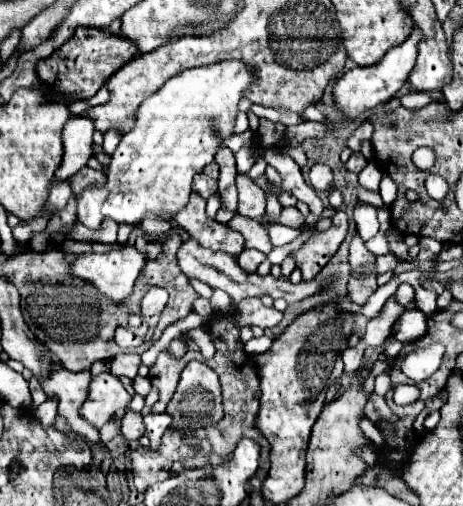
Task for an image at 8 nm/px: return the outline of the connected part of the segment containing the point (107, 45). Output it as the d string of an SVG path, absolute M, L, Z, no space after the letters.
M77 28L75 34L61 48L57 48L49 58L37 64L37 74L43 84L57 88L59 96L69 104L73 100L91 98L107 82L107 78L123 64L133 60L135 54L135 42L125 36L115 36L107 30L97 28Z

